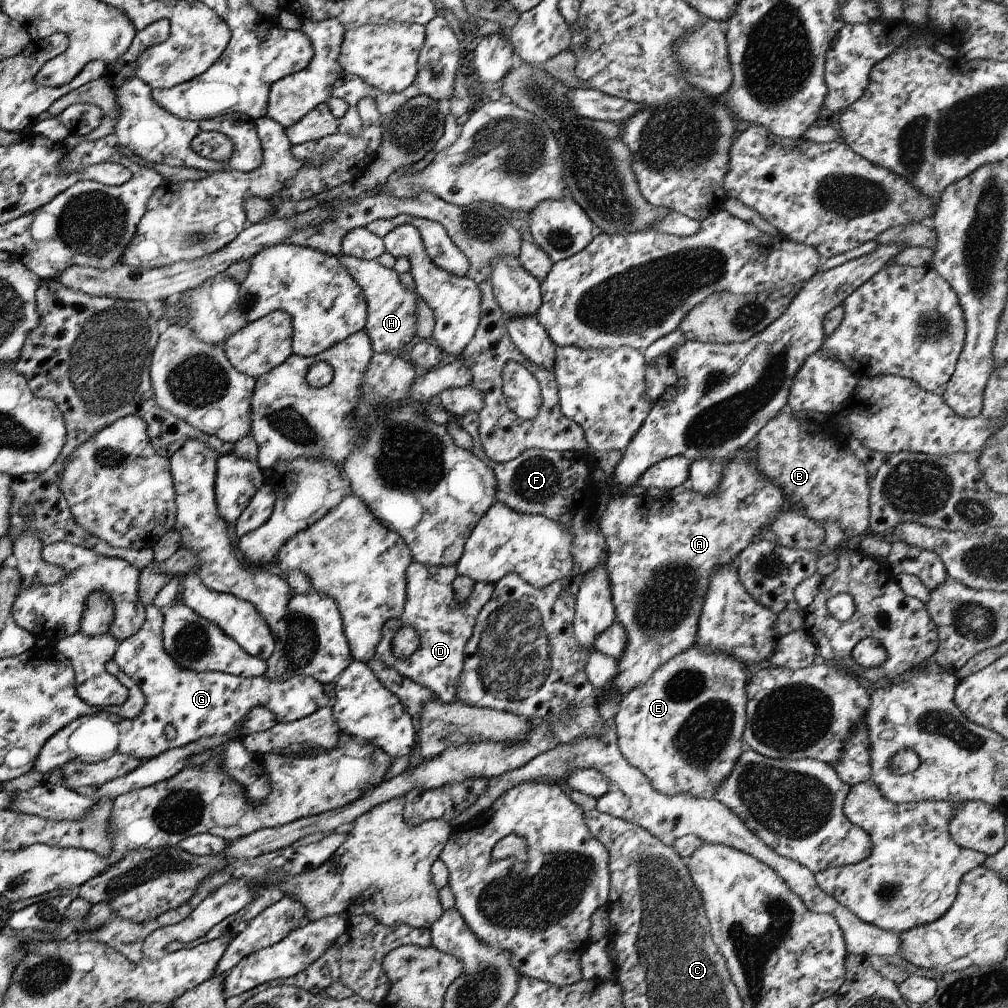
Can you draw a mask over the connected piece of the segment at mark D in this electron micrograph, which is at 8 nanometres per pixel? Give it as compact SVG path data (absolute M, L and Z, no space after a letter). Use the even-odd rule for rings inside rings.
M411 562L405 568L405 606L403 613L395 620L387 621L381 626L381 640L375 646L375 658L379 658L387 668L397 670L402 678L417 682L426 690L435 694L435 700L441 703L451 703L456 700L455 690L461 666L463 666L463 648L471 637L477 614L487 603L493 591L492 584L477 582L465 602L457 602L453 598L451 584L456 578L456 566L421 566ZM409 626L417 632L417 650L409 658L395 658L391 654L391 636L397 628Z

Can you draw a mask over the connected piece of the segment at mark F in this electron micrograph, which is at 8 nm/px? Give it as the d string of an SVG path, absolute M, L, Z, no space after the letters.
M465 412L458 418L461 428L469 434L473 442L472 454L481 458L495 474L497 482L497 501L505 504L510 510L542 515L548 520L553 520L561 526L567 526L573 536L571 544L571 556L580 573L583 574L597 564L604 564L607 558L607 546L603 540L603 534L598 526L587 528L587 522L593 522L595 518L595 506L605 500L605 491L601 491L591 478L591 472L595 470L595 461L582 451L547 451L531 448L521 452L514 460L503 463L491 462L484 456L478 439L478 413Z

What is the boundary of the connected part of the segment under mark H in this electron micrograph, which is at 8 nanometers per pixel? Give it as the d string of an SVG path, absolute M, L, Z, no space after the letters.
M339 254L339 266L345 266L345 272L361 290L366 304L364 332L369 338L373 353L389 353L399 350L414 338L415 302L414 290L401 286L398 275L393 269L385 268L377 260L364 260Z

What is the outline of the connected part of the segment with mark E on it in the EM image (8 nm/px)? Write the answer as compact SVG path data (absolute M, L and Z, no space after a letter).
M695 644L663 662L641 686L627 690L618 702L613 724L623 758L649 780L653 790L665 796L687 792L693 798L711 799L744 750L741 736L746 722L745 688L750 670L739 658L721 650L705 654Z

